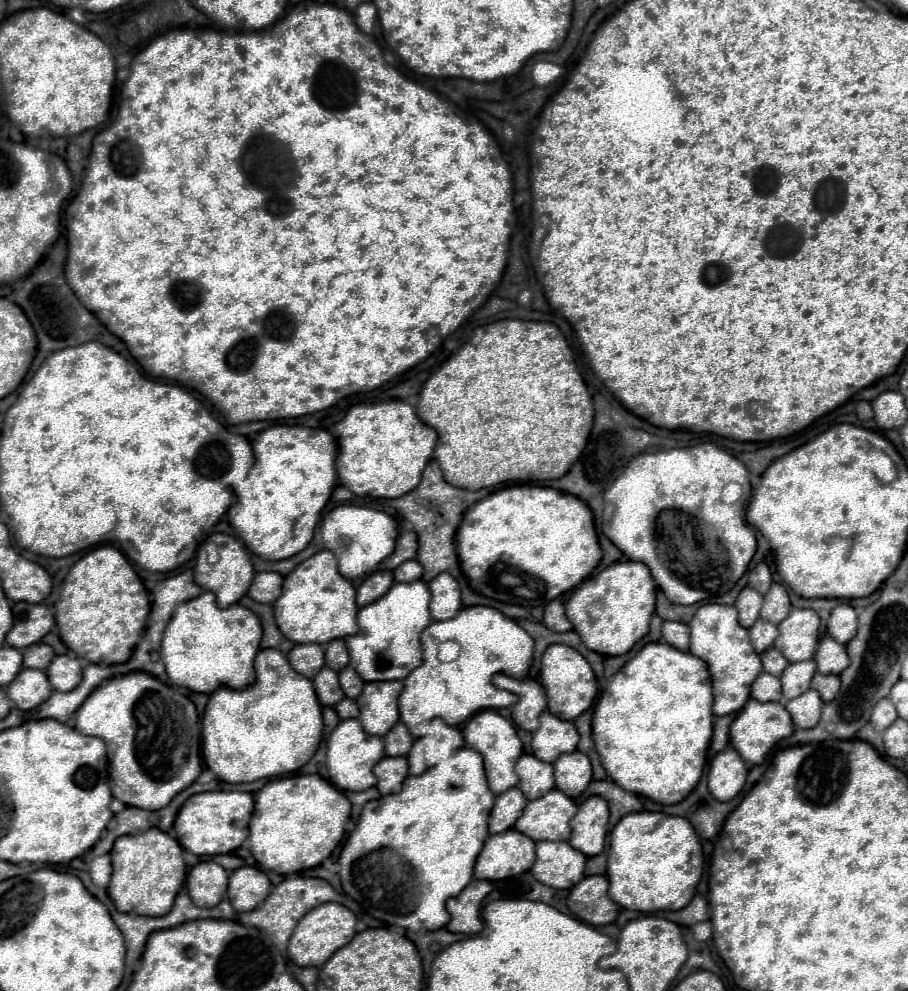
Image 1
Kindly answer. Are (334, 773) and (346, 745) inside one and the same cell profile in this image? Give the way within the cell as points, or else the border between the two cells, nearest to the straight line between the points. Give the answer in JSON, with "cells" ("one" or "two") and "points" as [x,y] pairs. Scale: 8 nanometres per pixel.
{"cells":"one","points":[[338,758]]}

